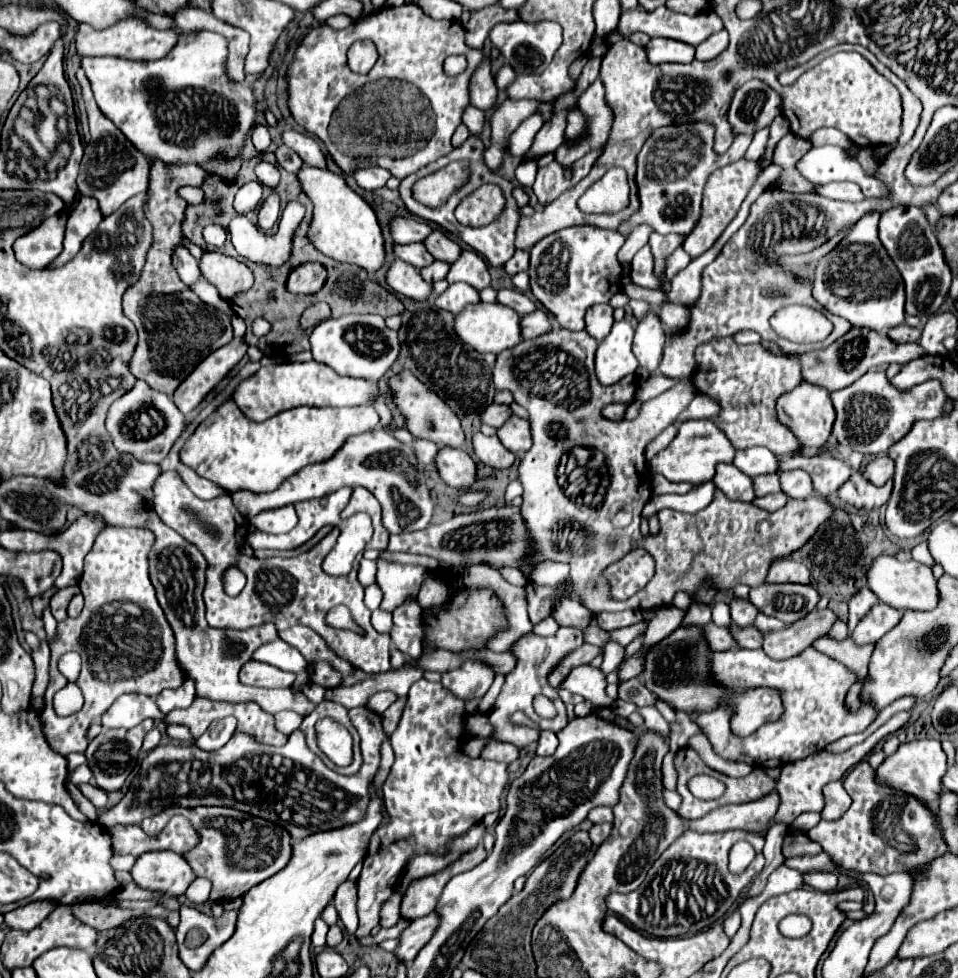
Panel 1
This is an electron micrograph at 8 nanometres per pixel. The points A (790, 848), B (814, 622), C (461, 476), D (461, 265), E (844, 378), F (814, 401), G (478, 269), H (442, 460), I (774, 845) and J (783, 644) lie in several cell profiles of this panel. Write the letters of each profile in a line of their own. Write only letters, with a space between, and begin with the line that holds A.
A
B J
C H
D G
E
F
I

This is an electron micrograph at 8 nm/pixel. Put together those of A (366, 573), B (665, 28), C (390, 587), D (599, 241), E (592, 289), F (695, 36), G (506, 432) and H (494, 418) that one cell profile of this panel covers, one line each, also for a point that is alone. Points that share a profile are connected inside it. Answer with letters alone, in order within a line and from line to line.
A
B F
C
D E
G
H

